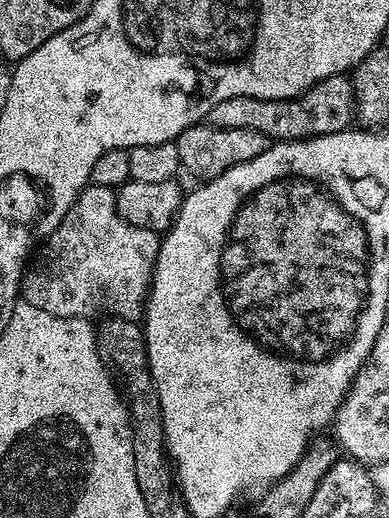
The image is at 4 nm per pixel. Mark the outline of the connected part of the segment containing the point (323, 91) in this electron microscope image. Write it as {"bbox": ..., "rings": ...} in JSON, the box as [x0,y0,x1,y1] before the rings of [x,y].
{"bbox":[206,75,355,142],"rings":[[[347,75],[330,77],[313,88],[306,89],[301,97],[289,99],[257,99],[234,97],[221,99],[217,107],[207,113],[206,120],[216,129],[249,127],[249,131],[261,131],[272,142],[304,141],[310,137],[333,135],[348,128],[355,117],[355,92]]]}

